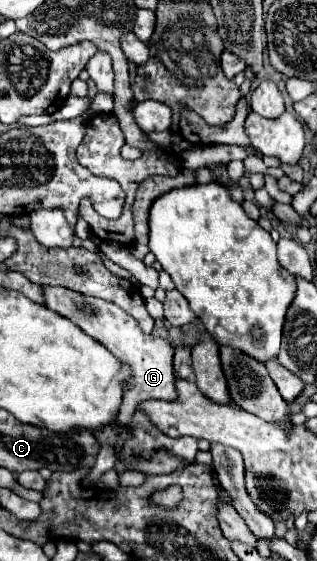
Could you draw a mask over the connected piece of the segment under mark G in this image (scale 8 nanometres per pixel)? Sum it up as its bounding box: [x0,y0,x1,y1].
[42,286,178,426]

